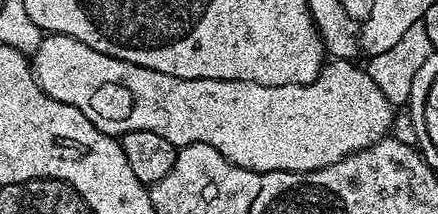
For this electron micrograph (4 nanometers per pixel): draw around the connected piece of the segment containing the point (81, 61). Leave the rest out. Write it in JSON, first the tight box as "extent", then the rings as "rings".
{"extent":[31,33,394,173],"rings":[[[50,33],[42,36],[42,38],[42,41],[37,45],[37,50],[31,53],[33,74],[39,83],[39,87],[47,95],[51,95],[51,99],[59,99],[59,103],[67,103],[71,107],[83,111],[83,115],[87,115],[87,119],[91,119],[91,123],[95,123],[95,127],[99,127],[99,131],[110,135],[120,135],[131,131],[155,131],[155,135],[163,135],[163,139],[167,139],[167,143],[178,147],[190,145],[191,143],[207,143],[208,145],[213,145],[215,151],[223,154],[228,161],[234,162],[244,169],[256,169],[260,173],[266,173],[267,171],[306,173],[307,171],[322,169],[331,163],[339,163],[339,159],[343,159],[360,149],[371,147],[376,141],[381,140],[382,137],[390,132],[389,124],[393,121],[394,106],[389,103],[383,92],[372,81],[371,75],[360,64],[354,63],[349,59],[330,60],[322,68],[320,75],[306,85],[263,87],[259,83],[251,83],[250,81],[179,81],[171,75],[150,73],[147,67],[127,65],[123,59],[115,59],[111,55],[103,55],[103,51],[95,51],[95,47],[87,47],[87,43],[79,43],[79,39],[71,39],[62,33]]]}

